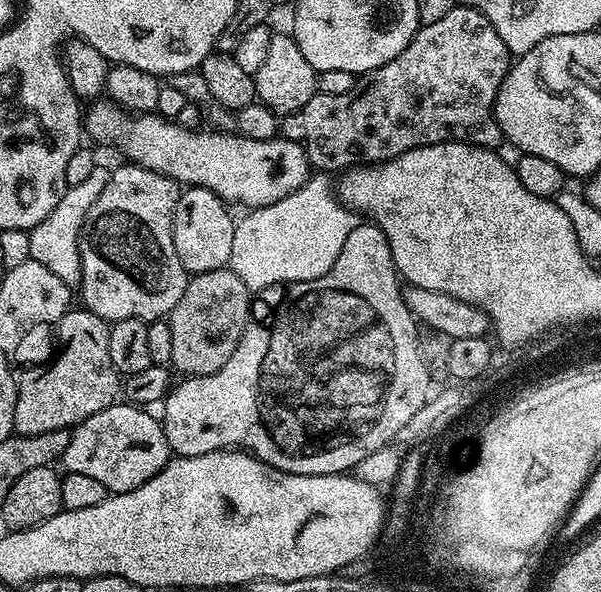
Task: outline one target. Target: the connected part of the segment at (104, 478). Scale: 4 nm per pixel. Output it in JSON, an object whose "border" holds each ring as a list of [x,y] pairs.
{"border":[[[114,404],[103,408],[103,412],[95,412],[95,416],[87,416],[87,420],[72,427],[63,459],[63,466],[66,466],[64,469],[68,473],[93,477],[94,480],[99,480],[99,484],[103,484],[103,488],[107,488],[110,494],[131,492],[139,488],[139,484],[147,484],[147,480],[151,480],[171,460],[164,425],[152,419],[140,406],[121,405]]]}

